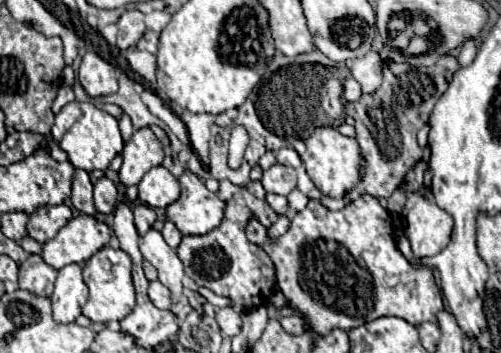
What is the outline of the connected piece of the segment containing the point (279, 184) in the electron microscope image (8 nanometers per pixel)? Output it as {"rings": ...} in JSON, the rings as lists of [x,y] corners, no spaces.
{"rings":[[[275,163],[267,171],[263,171],[261,183],[267,193],[289,195],[297,185],[297,173],[293,167],[285,167],[285,165]]]}

